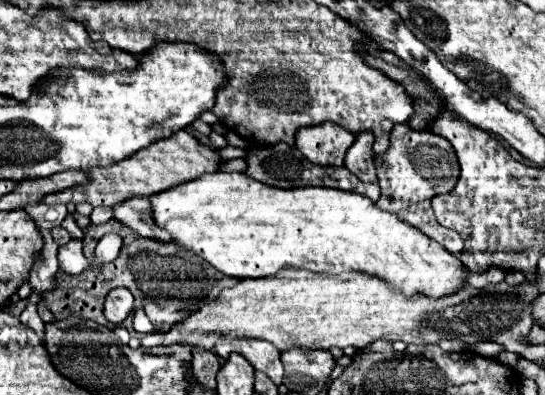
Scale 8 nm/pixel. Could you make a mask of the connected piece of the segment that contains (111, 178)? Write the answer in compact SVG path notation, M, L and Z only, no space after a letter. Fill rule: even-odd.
M186 130L174 132L170 138L158 140L150 144L148 148L138 150L134 156L106 166L106 168L92 168L90 174L90 184L86 186L76 186L68 188L58 194L50 194L44 198L46 204L80 204L88 202L92 206L114 206L120 204L122 200L130 200L130 196L144 196L150 198L154 192L164 192L166 188L174 188L178 184L184 184L186 180L196 180L202 174L216 172L222 164L222 158L218 150L212 150L210 146L200 144L192 134Z

